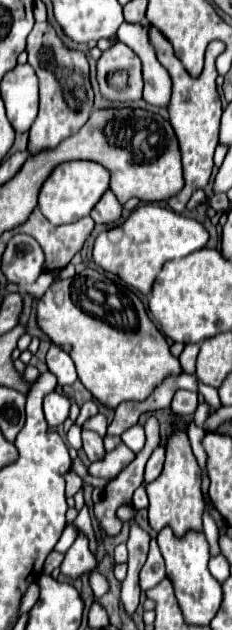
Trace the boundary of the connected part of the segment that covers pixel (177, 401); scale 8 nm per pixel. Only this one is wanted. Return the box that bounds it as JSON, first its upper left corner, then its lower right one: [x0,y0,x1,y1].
[172,390,198,416]

